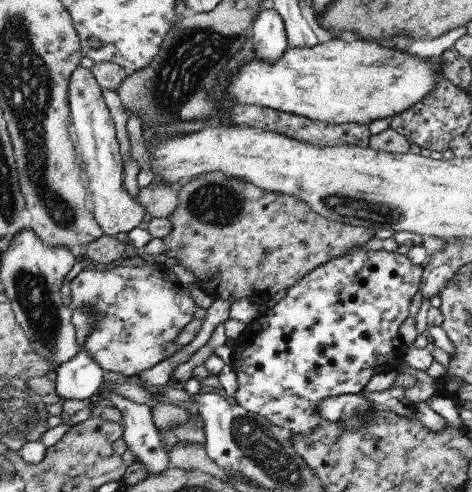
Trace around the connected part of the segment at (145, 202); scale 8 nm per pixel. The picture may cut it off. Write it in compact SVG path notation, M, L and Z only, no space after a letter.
M150 183L145 188L139 189L134 198L144 208L144 212L151 217L169 216L177 204L177 195L166 185L157 185Z

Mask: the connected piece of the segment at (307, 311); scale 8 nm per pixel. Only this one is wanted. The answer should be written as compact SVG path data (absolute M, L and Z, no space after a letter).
M356 249L343 256L331 258L313 270L309 270L305 276L301 276L301 280L297 280L293 286L287 288L283 298L271 308L263 309L253 322L246 325L244 332L234 340L230 354L230 366L235 372L237 381L237 388L233 394L235 404L251 414L262 416L267 422L274 424L277 428L288 430L291 434L313 432L317 426L323 423L321 416L317 416L317 404L321 404L321 400L332 396L361 393L371 376L379 374L379 372L395 372L404 362L403 356L408 348L399 337L399 325L408 316L407 308L409 308L413 294L419 290L418 284L421 275L422 268L412 264L407 255L398 254L396 251L365 251L363 249Z

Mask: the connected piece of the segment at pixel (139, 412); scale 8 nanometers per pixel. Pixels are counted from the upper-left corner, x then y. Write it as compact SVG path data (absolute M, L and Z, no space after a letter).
M99 390L96 398L107 399L121 413L121 439L149 476L157 476L167 470L165 449L160 442L160 434L153 426L150 406L141 406L121 398L111 390Z

